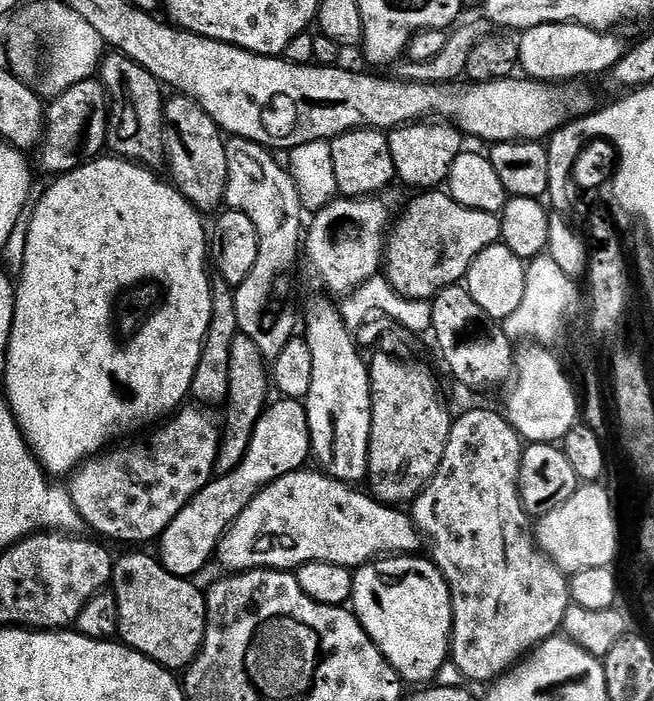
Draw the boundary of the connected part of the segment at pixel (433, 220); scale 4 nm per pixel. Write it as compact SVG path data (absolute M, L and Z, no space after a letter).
M428 190L417 196L391 225L384 245L382 276L398 295L431 301L443 288L460 284L482 250L501 243L500 217L460 205L444 190Z

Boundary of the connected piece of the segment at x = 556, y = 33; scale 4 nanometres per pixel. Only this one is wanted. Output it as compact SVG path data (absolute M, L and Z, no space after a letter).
M543 24L534 26L530 30L519 33L520 65L525 68L528 78L545 82L569 82L568 80L580 80L583 76L600 76L611 72L626 51L626 44L616 37L615 31L599 32L590 30L586 26L577 24Z

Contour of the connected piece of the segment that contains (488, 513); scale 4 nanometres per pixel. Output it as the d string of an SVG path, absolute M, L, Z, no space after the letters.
M472 408L469 412L457 415L452 422L450 438L446 442L446 450L442 454L442 462L438 470L430 478L430 482L420 492L419 496L410 504L410 515L416 523L421 537L432 547L430 559L444 576L444 581L452 591L452 646L450 649L450 660L456 668L468 680L488 680L495 681L504 675L509 668L524 659L536 645L548 640L561 631L564 615L568 605L572 603L572 589L570 580L565 573L560 571L559 566L540 551L536 537L534 535L534 524L530 519L527 510L520 501L520 483L518 474L520 473L520 454L522 451L522 441L520 435L512 429L512 425L504 419L499 411L487 412L484 408Z

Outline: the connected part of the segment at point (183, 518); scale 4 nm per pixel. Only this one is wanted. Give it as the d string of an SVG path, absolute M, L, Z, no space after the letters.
M280 398L277 401L277 404L269 403L262 412L260 421L254 426L249 449L246 450L245 457L242 458L238 468L225 476L215 477L205 488L198 490L198 494L194 494L191 502L176 515L174 522L170 522L170 526L166 526L166 530L158 538L158 545L160 544L158 559L170 574L185 578L196 578L196 575L208 563L213 563L216 548L220 544L221 538L226 534L226 530L236 521L238 514L242 514L242 510L246 510L246 506L250 506L250 502L257 494L278 478L282 478L291 472L299 472L307 465L304 463L310 460L312 450L312 439L308 433L307 407L298 400Z

